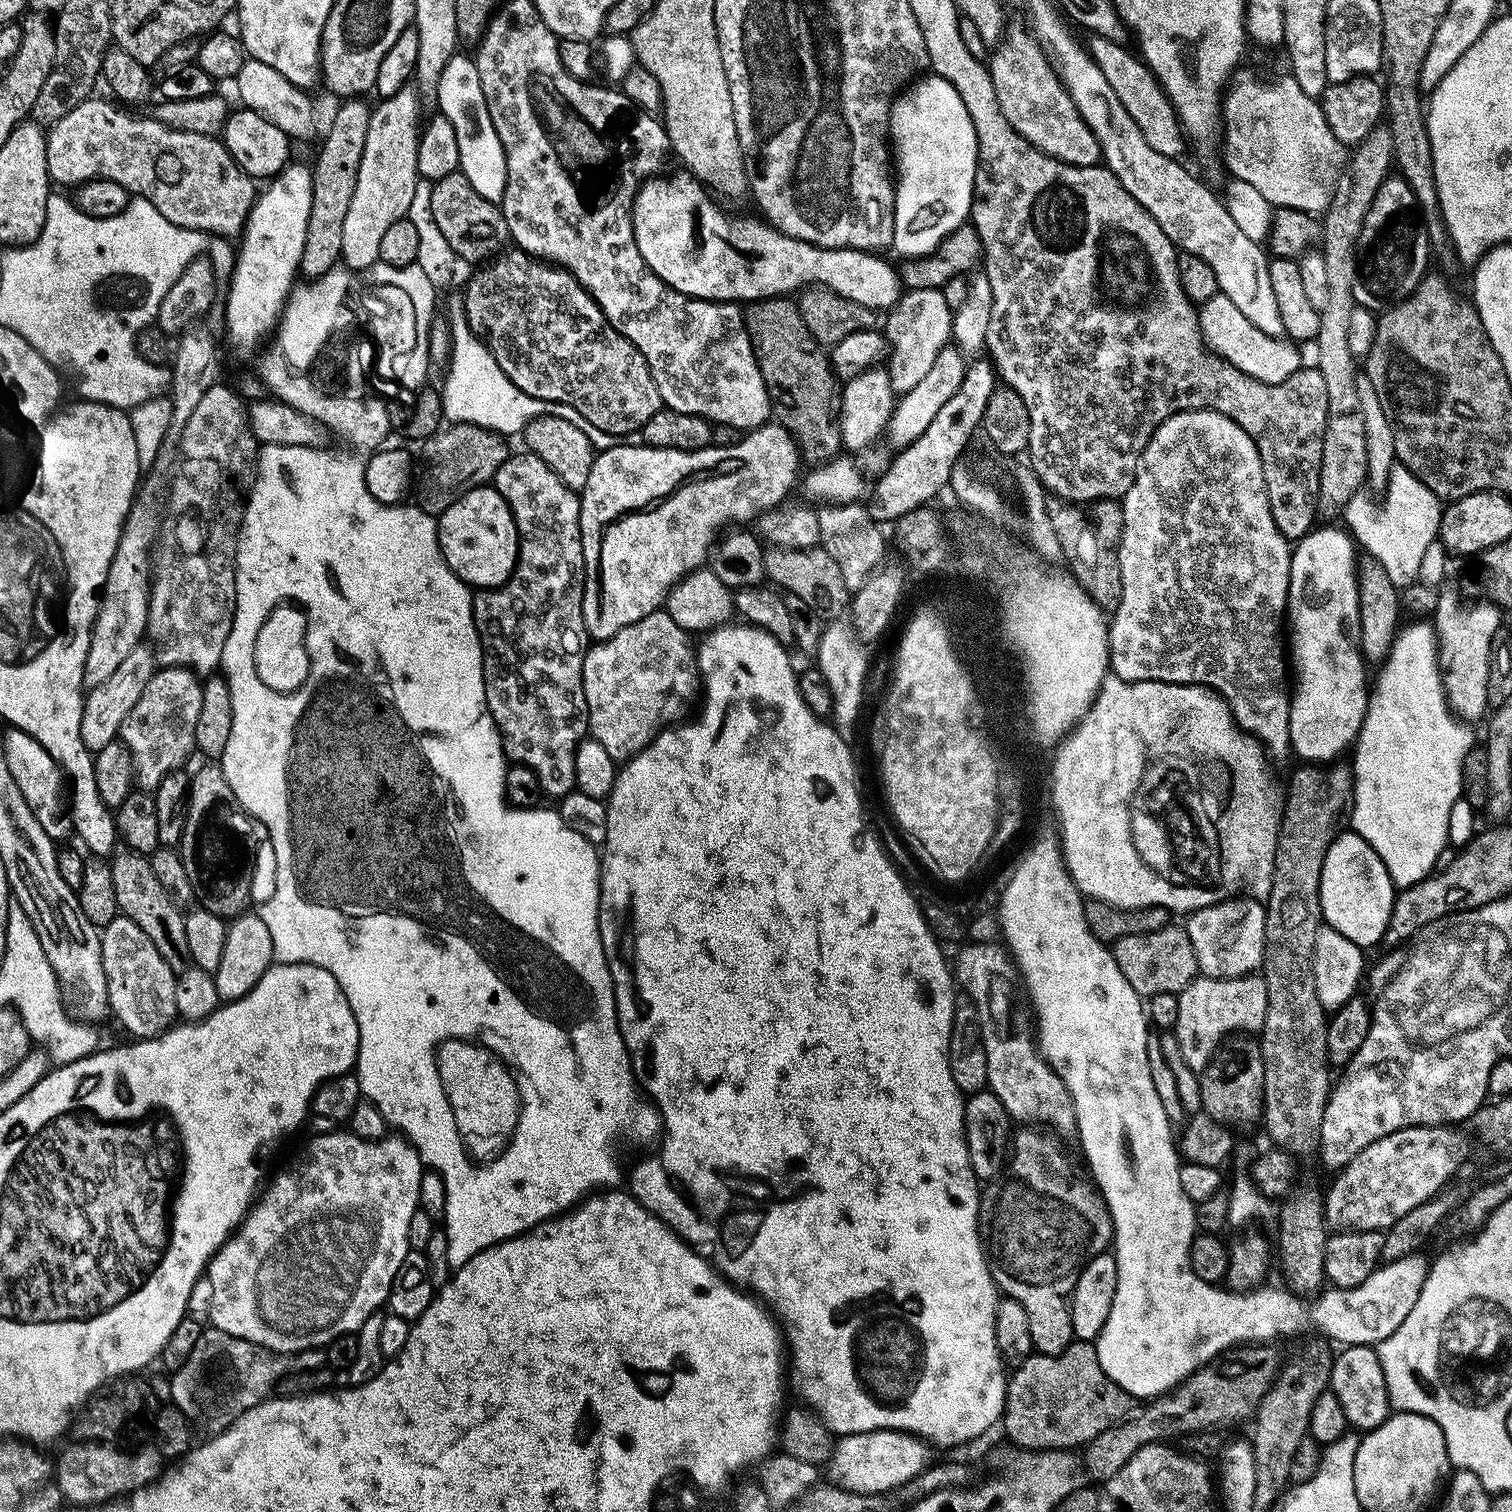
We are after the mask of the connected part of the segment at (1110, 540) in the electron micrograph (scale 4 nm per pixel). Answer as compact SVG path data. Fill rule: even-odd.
M1052 498L1048 501L1048 512L1051 525L1058 534L1061 550L1064 551L1063 559L1072 563L1071 575L1088 592L1100 609L1108 614L1115 612L1120 601L1120 539L1124 525L1123 503L1120 500L1093 500L1092 503L1083 505Z

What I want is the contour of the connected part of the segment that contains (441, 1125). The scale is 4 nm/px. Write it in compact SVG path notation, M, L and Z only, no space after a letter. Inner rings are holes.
M265 444L261 449L256 483L247 497L244 521L240 523L240 537L236 543L236 609L232 615L230 634L226 638L226 646L222 650L222 658L220 659L222 675L230 686L230 702L234 708L234 726L230 726L230 742L226 742L222 767L226 774L226 782L230 782L230 790L234 790L239 807L241 809L245 808L250 815L257 816L268 827L276 862L276 881L272 884L272 894L269 900L265 902L262 908L259 907L258 913L262 922L269 927L270 936L273 938L274 957L282 964L313 964L322 970L330 970L330 974L334 974L342 994L346 994L346 1002L350 1002L350 1010L354 1010L354 1018L358 1022L359 1046L354 1073L360 1083L360 1095L379 1110L389 1129L395 1130L416 1149L416 1153L420 1155L421 1164L444 1179L446 1206L444 1207L442 1227L448 1231L448 1260L452 1263L451 1267L457 1269L461 1268L466 1262L470 1262L470 1258L474 1258L474 1254L478 1254L495 1244L501 1244L511 1236L521 1236L524 1232L530 1232L543 1224L545 1220L551 1220L553 1216L563 1216L565 1212L575 1208L589 1194L595 1193L597 1190L608 1190L619 1185L616 1183L620 1180L620 1151L623 1150L624 1144L648 1144L655 1136L657 1139L662 1132L662 1121L660 1113L642 1095L641 1089L638 1087L638 1081L632 1075L632 1063L620 1033L620 1025L616 1023L616 991L612 985L612 975L608 969L602 938L600 937L601 853L598 851L597 845L586 842L586 838L582 838L582 834L570 830L570 826L566 826L566 822L562 822L559 811L552 809L551 812L548 808L542 808L543 806L517 808L505 799L506 757L504 745L500 742L500 732L496 728L496 723L492 721L492 716L488 713L488 703L484 693L484 651L480 645L478 630L474 626L474 618L472 617L473 589L462 583L452 573L450 566L446 566L446 562L440 553L440 543L436 533L437 517L426 514L422 509L415 506L404 508L403 503L383 504L378 502L370 494L364 481L365 461L363 459L359 460L356 456L351 456L348 452L328 451L327 447L307 448L306 446L274 446L273 444ZM285 602L291 602L296 607L296 614L302 614L300 615L300 618L302 618L300 644L302 644L302 652L304 652L304 660L306 660L303 687L300 693L296 693L296 696L293 697L273 695L272 692L268 691L268 687L263 686L259 680L260 674L256 670L256 646L258 646L258 638L260 638L258 627L266 620L266 616L274 614L274 610L281 607ZM396 872L440 872L442 876L438 876L434 882L428 882L430 890L424 890L424 896L418 896L418 898L414 896L414 899L411 899L410 896L405 898L396 896L396 893L400 892L400 888L396 888ZM466 888L468 888L468 892L464 896L456 896L456 898L450 896L452 892L466 890ZM466 1032L480 1032L488 1044L492 1044L496 1050L500 1050L500 1054L504 1054L512 1064L516 1064L514 1078L516 1078L516 1084L518 1084L518 1090L520 1090L520 1098L524 1102L518 1124L516 1124L518 1134L516 1134L514 1146L490 1170L488 1168L482 1168L482 1170L470 1168L470 1164L464 1160L464 1156L460 1152L460 1146L458 1146L458 1140L456 1140L450 1110L444 1102L444 1096L440 1092L436 1072L434 1072L434 1066L432 1066L432 1060L430 1060L430 1050L434 1048L434 1044L440 1038L454 1036L454 1034L466 1034Z

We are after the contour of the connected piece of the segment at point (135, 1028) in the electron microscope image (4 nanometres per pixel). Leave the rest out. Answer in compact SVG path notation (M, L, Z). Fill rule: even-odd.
M117 914L100 932L108 1007L132 1038L159 1036L178 1016L174 1002L177 973L172 972L167 958L152 940L155 939L138 922L123 914Z

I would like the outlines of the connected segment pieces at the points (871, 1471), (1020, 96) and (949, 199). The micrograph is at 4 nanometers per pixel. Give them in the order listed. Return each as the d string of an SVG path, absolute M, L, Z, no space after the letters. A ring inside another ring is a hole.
M874 1430L855 1432L840 1436L834 1444L834 1463L836 1462L835 1483L852 1492L886 1493L892 1492L914 1478L930 1464L929 1445L919 1436L894 1430Z
M1044 48L1039 52L995 52L990 56L990 71L996 97L1005 118L1033 148L1065 164L1085 168L1101 161L1100 144L1076 112Z
M928 74L905 87L892 101L888 135L896 175L891 247L900 258L927 258L972 211L978 154L974 122L970 122L958 90L946 78Z

